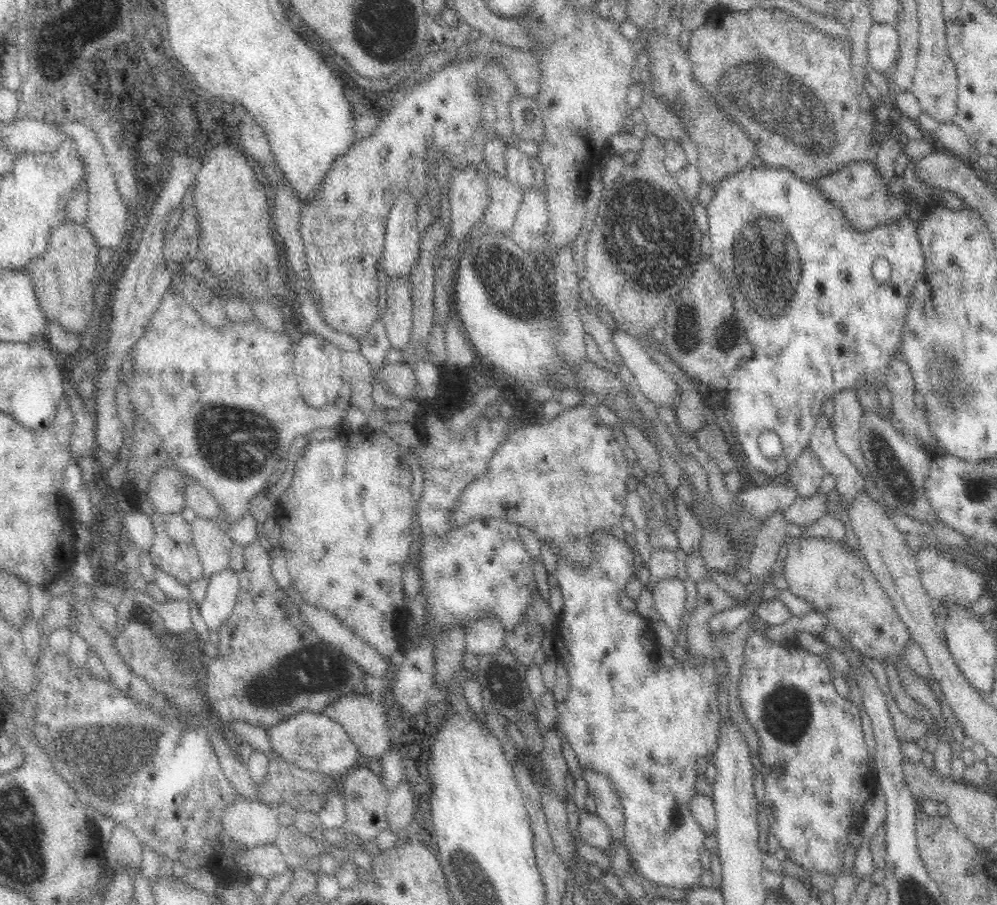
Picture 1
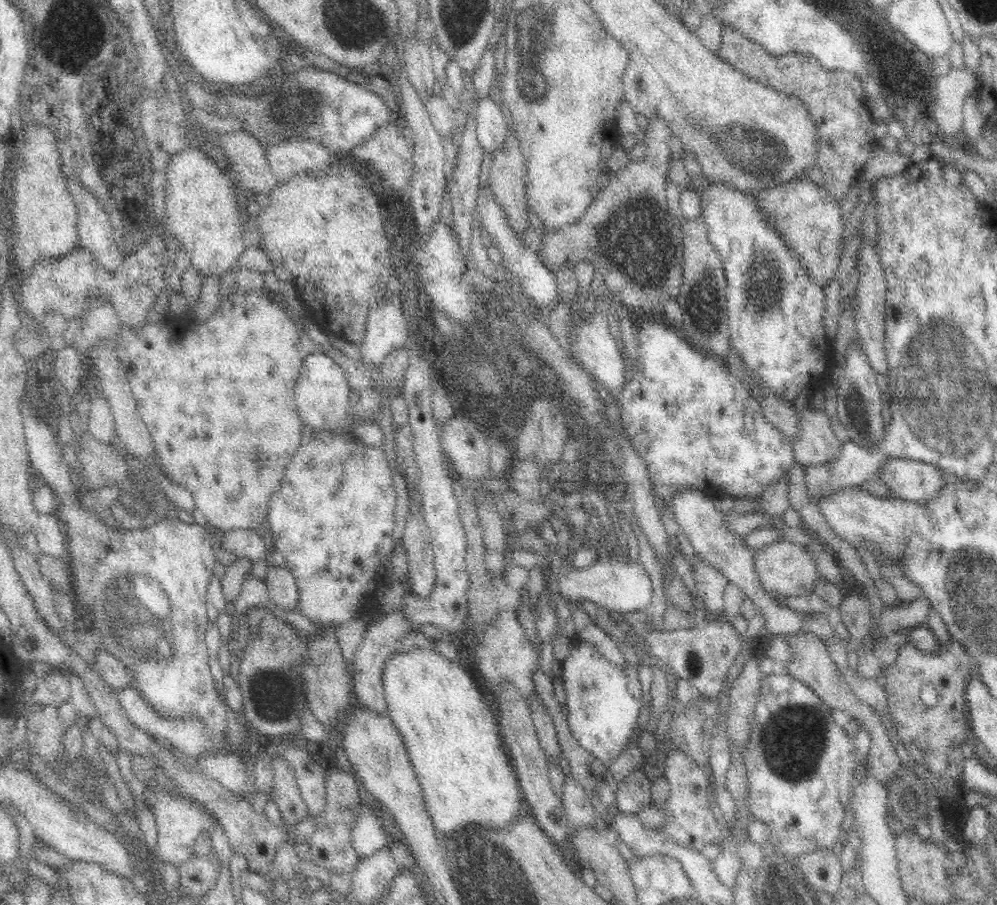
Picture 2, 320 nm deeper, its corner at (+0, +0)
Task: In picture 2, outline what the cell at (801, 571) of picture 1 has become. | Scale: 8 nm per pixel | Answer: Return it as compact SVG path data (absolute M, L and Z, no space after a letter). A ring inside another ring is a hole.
M785 538L770 542L758 550L752 549L752 565L754 565L754 575L768 599L778 600L796 594L806 594L810 588L814 588L817 569L804 545L791 543Z

